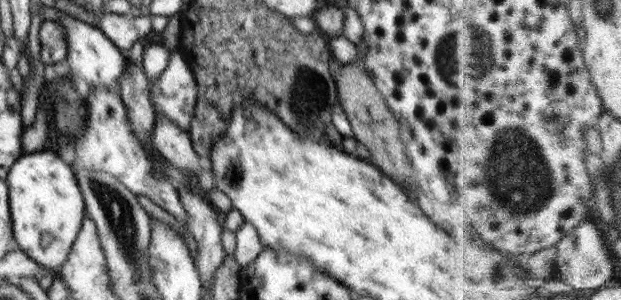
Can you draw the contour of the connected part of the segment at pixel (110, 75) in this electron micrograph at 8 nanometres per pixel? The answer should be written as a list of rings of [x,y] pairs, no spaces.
[[[63,16],[57,20],[64,28],[66,41],[68,41],[68,54],[66,54],[66,63],[71,67],[74,77],[82,77],[90,87],[108,86],[108,88],[120,89],[120,80],[122,74],[126,72],[126,62],[129,59],[125,56],[123,50],[114,45],[98,25],[93,26],[82,22],[73,16]]]

